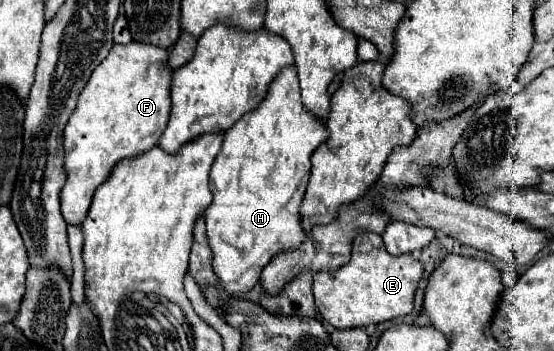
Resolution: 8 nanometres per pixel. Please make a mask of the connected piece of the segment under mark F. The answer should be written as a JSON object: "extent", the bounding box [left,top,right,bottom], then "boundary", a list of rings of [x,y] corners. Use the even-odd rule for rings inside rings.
{"extent":[59,44,173,224],"boundary":[[[115,44],[81,90],[77,108],[67,122],[63,136],[63,170],[67,182],[59,192],[59,198],[67,224],[83,224],[97,186],[111,176],[117,162],[147,152],[163,134],[169,120],[169,84],[173,76],[167,66],[167,54],[169,52],[163,52],[163,48],[151,44]]]}

